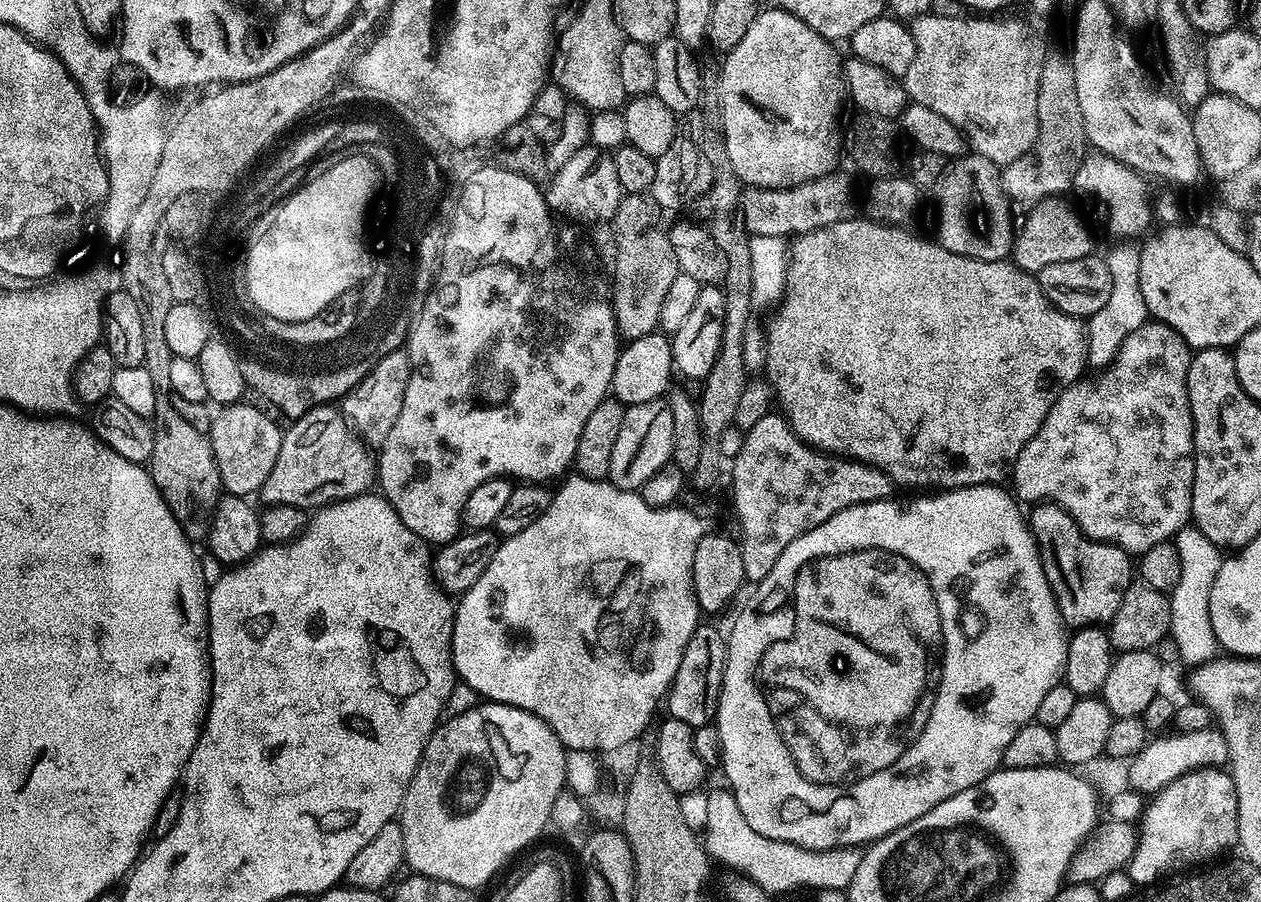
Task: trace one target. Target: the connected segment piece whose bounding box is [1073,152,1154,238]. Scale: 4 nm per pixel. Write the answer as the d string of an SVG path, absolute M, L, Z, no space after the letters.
M1092 152L1085 155L1082 166L1075 174L1073 187L1084 194L1096 196L1106 206L1108 228L1116 238L1134 238L1142 233L1154 220L1152 196L1148 194L1147 179L1132 168L1126 167L1104 153Z

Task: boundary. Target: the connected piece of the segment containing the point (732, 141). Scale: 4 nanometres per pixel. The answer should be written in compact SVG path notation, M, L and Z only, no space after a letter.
M779 6L773 8L765 7L754 18L750 30L742 37L742 42L734 46L731 52L723 57L724 69L720 72L720 116L722 121L722 131L724 134L724 145L726 154L730 154L730 166L738 174L741 185L753 188L792 188L796 184L801 184L814 178L822 178L827 172L833 171L837 167L836 159L842 156L842 128L840 132L840 107L846 104L846 85L844 82L844 66L842 56L836 53L837 45L833 41L822 38L802 18L794 18L786 9Z

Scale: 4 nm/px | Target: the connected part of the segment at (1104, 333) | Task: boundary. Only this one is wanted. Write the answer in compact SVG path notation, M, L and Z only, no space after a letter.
M1120 242L1117 248L1112 248L1106 253L1108 269L1112 285L1110 286L1110 298L1106 298L1106 306L1098 310L1087 321L1086 335L1088 337L1088 359L1093 369L1099 370L1112 360L1113 355L1120 348L1122 342L1138 326L1142 326L1149 319L1148 307L1142 298L1142 286L1140 285L1140 248L1132 245L1132 242Z

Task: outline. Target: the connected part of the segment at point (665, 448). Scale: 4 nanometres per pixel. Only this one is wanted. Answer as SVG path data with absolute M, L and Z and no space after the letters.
M667 399L627 405L618 439L614 441L614 454L610 454L608 480L627 492L643 488L647 480L654 478L654 474L658 474L658 470L671 461L673 446L674 414L670 414Z

